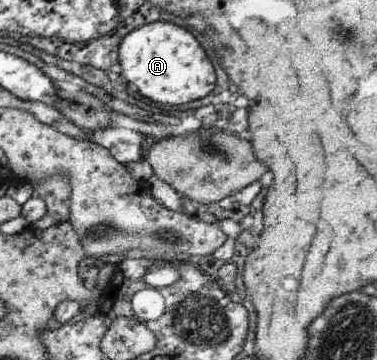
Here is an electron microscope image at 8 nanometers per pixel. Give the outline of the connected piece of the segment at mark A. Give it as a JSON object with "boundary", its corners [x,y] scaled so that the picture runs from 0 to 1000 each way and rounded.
{"boundary":[[[446,58],[377,69],[324,108],[313,139],[326,217],[361,233],[371,261],[408,283],[483,294],[568,250],[568,183],[515,94],[483,72]]]}

